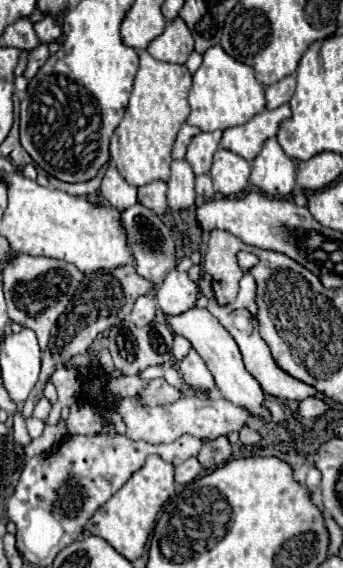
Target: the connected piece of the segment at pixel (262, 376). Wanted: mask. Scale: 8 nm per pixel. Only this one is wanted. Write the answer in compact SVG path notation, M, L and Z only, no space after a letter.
M246 274L246 276L242 278L242 286L240 286L240 288L244 288L244 290L240 290L238 298L236 298L232 304L220 306L220 304L212 298L206 308L210 310L210 314L212 314L214 318L218 318L218 322L220 322L220 324L232 334L232 338L236 340L236 344L238 344L238 348L240 348L240 352L242 352L246 370L260 382L260 386L262 386L262 390L264 390L266 394L276 396L276 398L282 400L282 402L300 402L300 400L304 400L304 398L308 398L308 396L316 396L318 392L316 392L312 386L308 386L308 384L304 384L304 382L292 378L290 374L286 374L284 370L280 370L280 368L276 366L276 362L274 362L274 358L272 358L272 354L270 354L266 342L260 338L260 334L258 334L258 322L256 322L256 304L254 304L254 298L256 298L256 282L254 282L254 278L252 278L250 274Z

